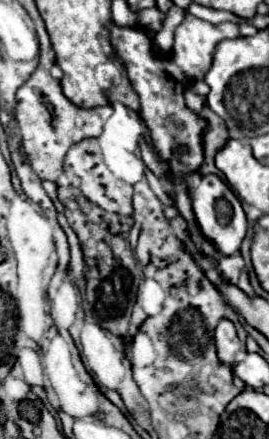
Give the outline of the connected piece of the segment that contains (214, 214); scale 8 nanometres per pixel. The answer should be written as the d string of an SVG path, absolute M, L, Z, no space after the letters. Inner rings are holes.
M206 175L202 177L200 185L196 187L192 195L192 207L194 207L194 217L196 223L206 239L222 253L222 255L234 255L240 249L240 243L246 235L246 215L242 211L240 201L236 199L234 191L218 177L218 175Z

